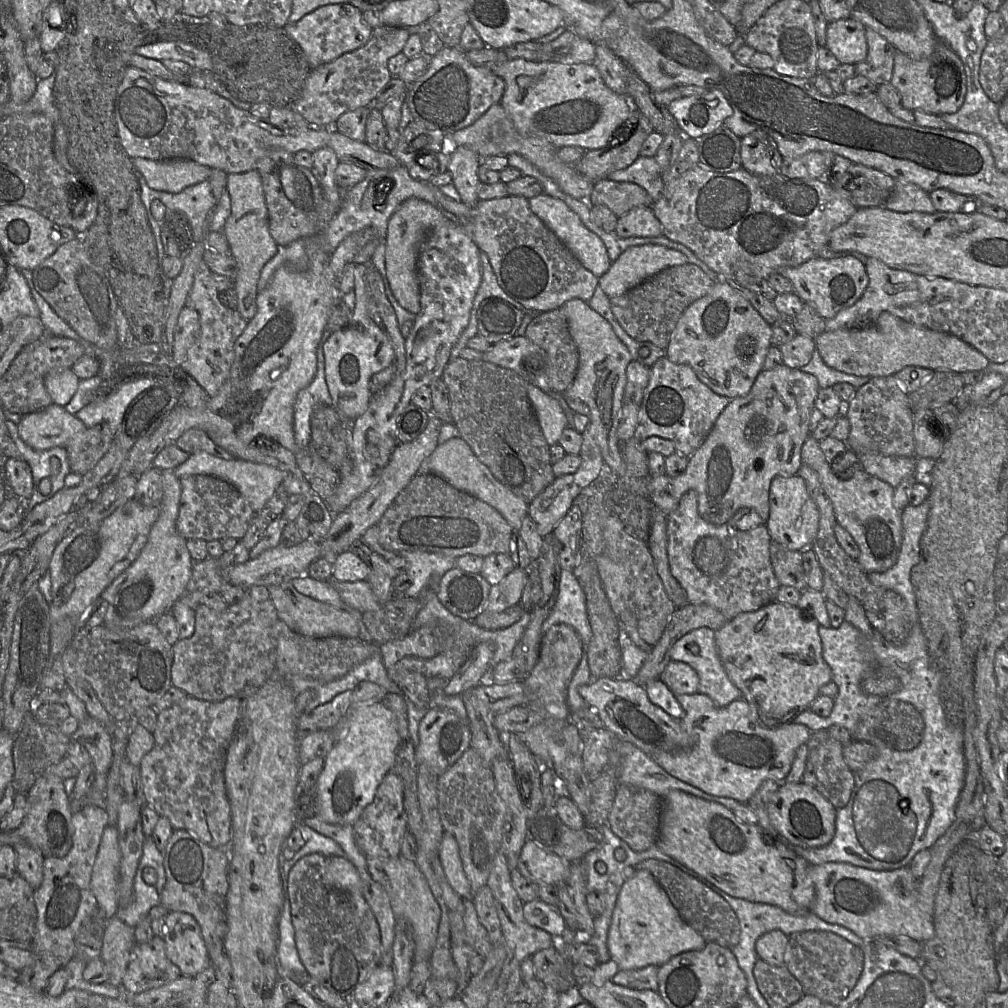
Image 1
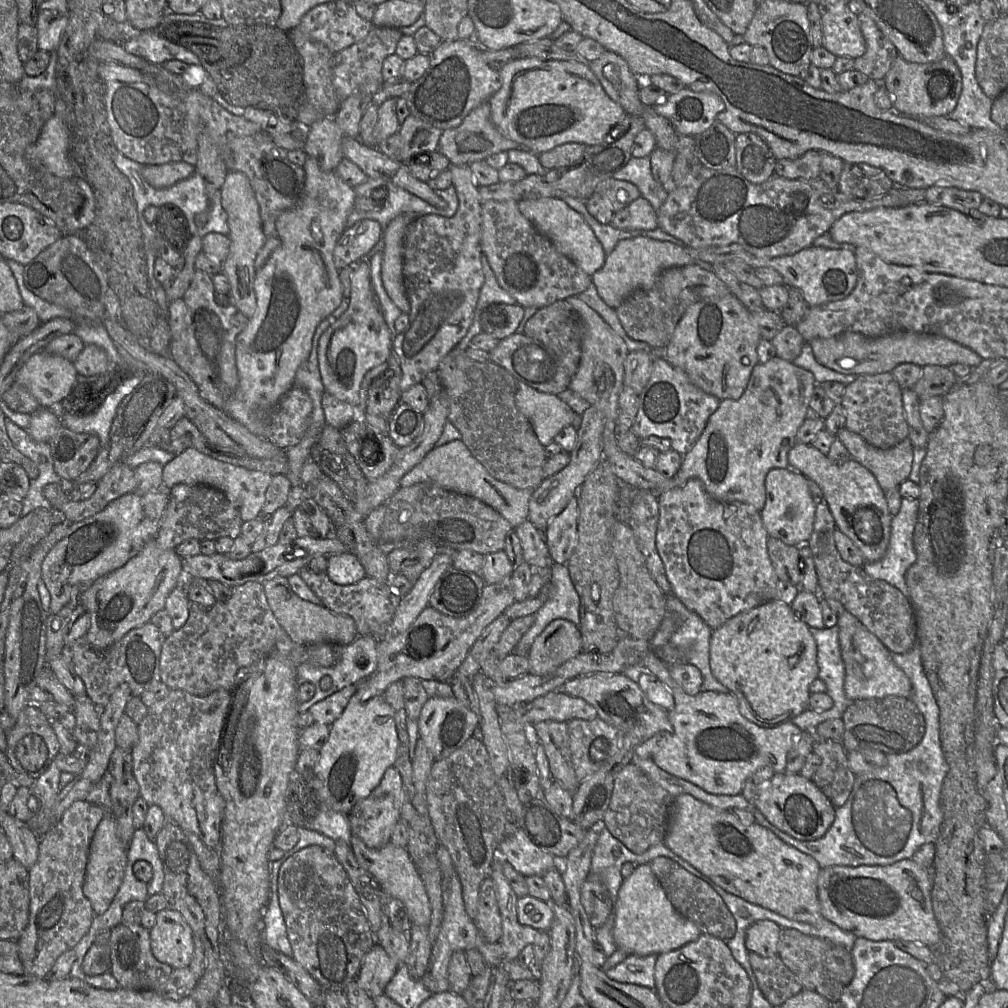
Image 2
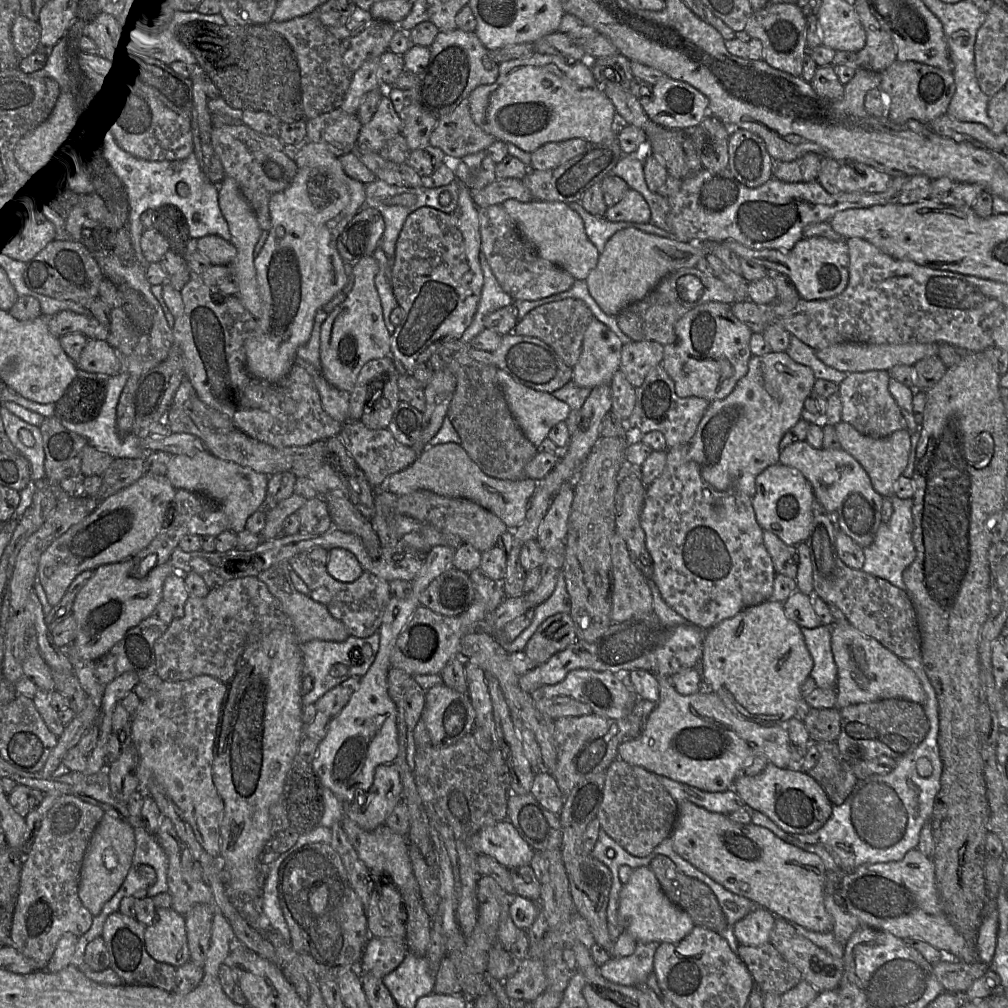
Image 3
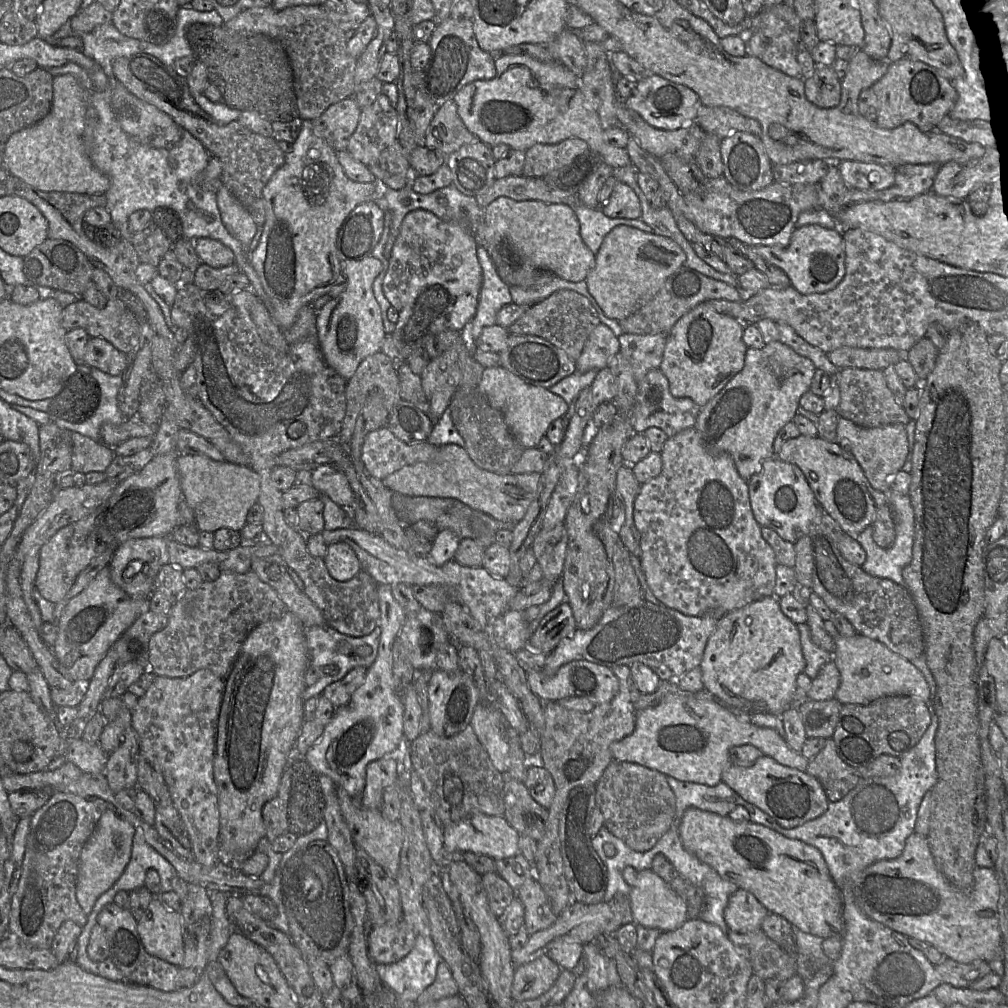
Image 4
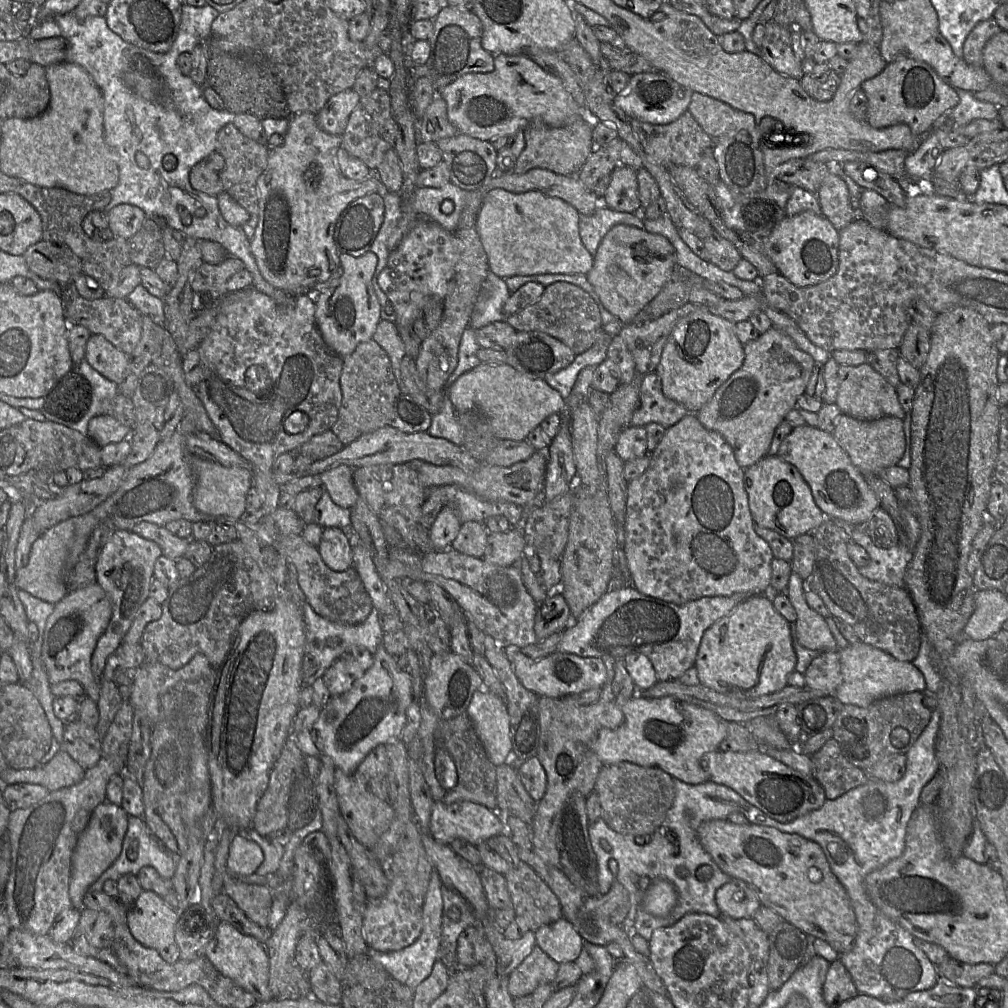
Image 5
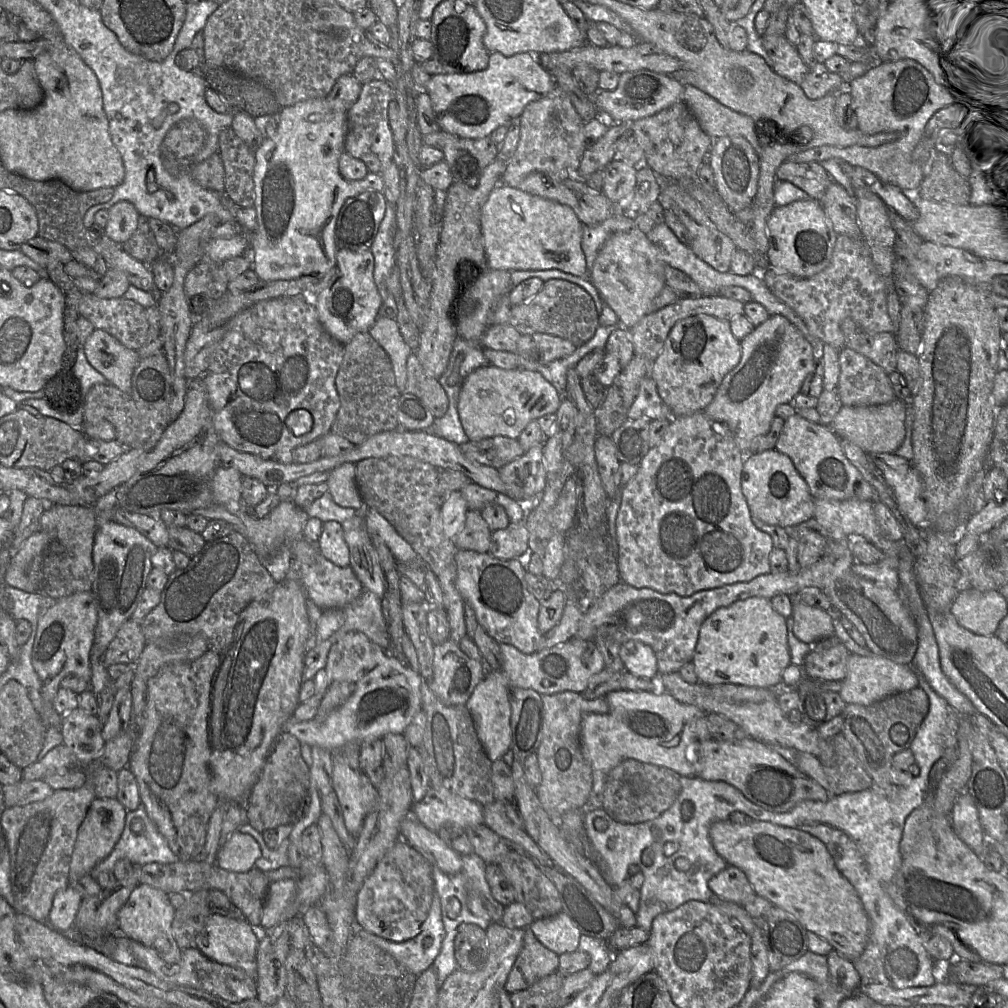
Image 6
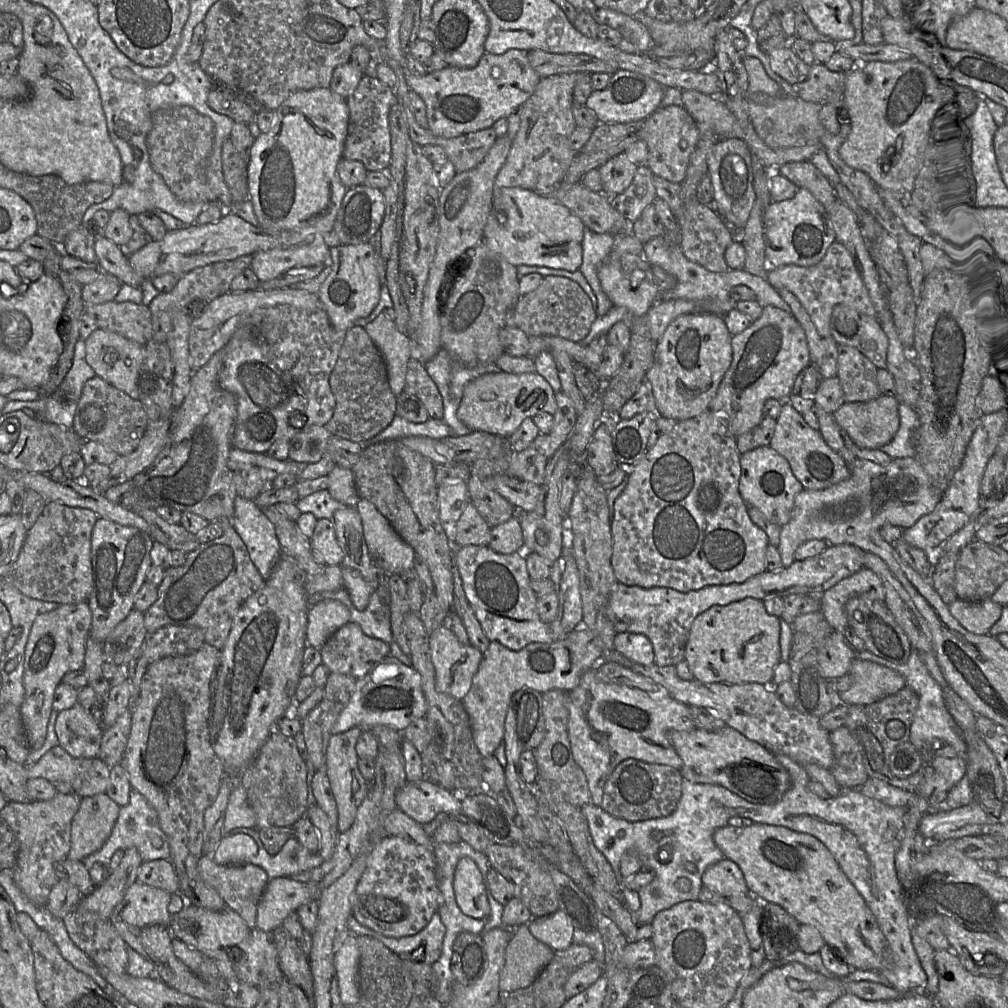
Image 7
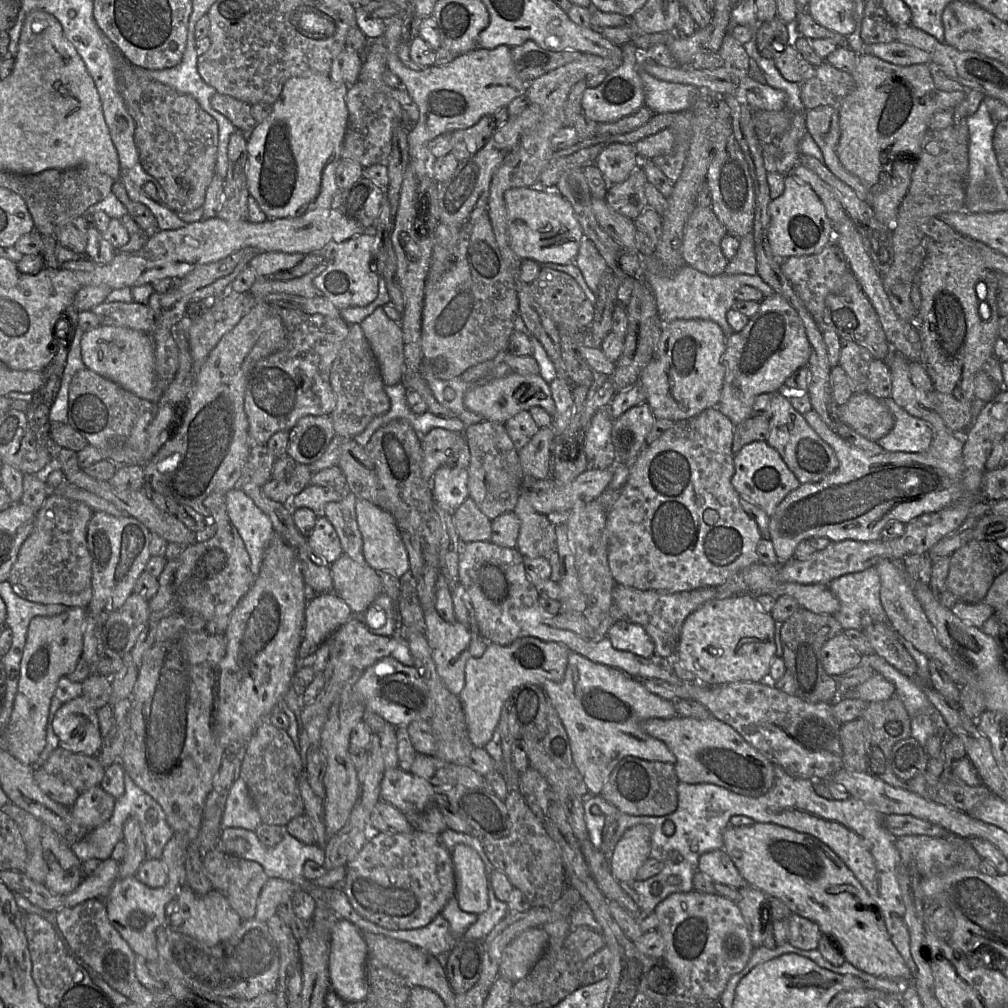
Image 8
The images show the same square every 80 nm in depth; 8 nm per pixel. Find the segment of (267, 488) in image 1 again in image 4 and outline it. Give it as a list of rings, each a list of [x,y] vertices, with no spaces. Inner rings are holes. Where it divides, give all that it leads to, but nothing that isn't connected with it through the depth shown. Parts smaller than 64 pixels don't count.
[[[178,454],[176,458],[180,487],[184,500],[194,511],[199,531],[215,532],[220,528],[241,531],[247,513],[258,502],[260,476],[251,467],[227,461],[215,461],[203,455]]]

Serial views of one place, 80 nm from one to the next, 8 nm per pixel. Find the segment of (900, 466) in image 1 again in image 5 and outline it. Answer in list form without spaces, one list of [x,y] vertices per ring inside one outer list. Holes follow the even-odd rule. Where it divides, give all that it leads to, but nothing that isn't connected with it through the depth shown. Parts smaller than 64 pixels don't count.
[[[841,413],[835,420],[833,437],[863,476],[878,475],[882,469],[898,465],[905,451],[903,420],[893,416],[863,421]]]

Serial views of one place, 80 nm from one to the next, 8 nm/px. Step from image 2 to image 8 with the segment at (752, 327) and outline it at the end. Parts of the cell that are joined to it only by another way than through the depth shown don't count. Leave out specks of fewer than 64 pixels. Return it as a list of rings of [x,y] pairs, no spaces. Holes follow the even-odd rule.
[[[679,319],[663,324],[653,358],[638,381],[656,419],[687,420],[718,405],[725,376],[726,339],[712,320]]]

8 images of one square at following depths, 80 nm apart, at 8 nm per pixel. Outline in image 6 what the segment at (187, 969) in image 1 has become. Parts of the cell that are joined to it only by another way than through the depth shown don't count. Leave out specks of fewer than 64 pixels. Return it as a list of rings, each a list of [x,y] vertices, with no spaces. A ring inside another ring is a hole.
[[[139,883],[118,912],[118,932],[129,940],[155,949],[166,963],[177,964],[181,959],[182,951],[175,941],[171,929],[175,912],[176,909],[171,905],[168,893]]]

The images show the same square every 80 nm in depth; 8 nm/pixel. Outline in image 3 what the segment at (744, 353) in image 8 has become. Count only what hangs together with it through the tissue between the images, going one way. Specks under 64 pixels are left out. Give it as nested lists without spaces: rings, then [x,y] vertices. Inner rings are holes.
[[[787,352],[752,355],[748,372],[724,399],[711,401],[697,431],[689,443],[688,455],[695,461],[702,478],[719,491],[736,488],[751,499],[756,492],[756,478],[767,467],[780,463],[780,441],[800,419],[804,401],[811,393],[815,376],[811,368],[795,362]]]

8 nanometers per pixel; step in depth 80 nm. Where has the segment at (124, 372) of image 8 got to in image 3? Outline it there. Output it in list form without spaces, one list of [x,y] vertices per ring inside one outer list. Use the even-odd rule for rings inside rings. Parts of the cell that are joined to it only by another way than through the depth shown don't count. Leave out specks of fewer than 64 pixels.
[[[88,339],[76,365],[84,372],[112,376],[123,370],[123,358],[105,340]]]

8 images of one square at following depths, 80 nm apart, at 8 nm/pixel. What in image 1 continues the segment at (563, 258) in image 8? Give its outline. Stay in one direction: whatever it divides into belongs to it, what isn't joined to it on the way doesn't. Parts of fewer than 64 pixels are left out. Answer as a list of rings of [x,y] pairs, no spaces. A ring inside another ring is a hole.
[[[544,193],[528,200],[531,211],[555,233],[587,270],[597,278],[609,270],[612,262],[609,259],[605,244],[596,234],[585,227],[580,217],[565,202]]]

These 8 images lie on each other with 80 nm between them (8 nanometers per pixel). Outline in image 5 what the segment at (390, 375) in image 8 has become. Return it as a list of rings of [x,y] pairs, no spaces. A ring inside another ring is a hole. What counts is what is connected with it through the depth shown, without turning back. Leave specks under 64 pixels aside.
[[[381,319],[373,339],[387,352],[390,357],[396,380],[400,386],[401,363],[406,356],[405,345],[394,322]]]

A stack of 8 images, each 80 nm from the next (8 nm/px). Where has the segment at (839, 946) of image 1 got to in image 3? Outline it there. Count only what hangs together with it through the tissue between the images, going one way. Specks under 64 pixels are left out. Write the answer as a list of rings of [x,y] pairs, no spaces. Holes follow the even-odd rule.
[[[775,918],[770,942],[786,961],[800,971],[802,979],[812,985],[818,992],[834,990],[839,987],[844,972],[843,959],[832,956],[826,950],[800,935],[785,919]]]

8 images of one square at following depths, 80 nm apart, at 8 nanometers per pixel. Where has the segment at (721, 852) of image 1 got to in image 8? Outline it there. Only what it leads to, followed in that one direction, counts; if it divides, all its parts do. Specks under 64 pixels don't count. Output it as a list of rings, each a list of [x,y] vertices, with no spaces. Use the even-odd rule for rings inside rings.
[[[755,822],[746,827],[729,826],[723,832],[723,849],[747,885],[759,889],[766,896],[778,898],[792,913],[815,922],[820,931],[830,937],[833,949],[840,949],[845,961],[868,974],[898,982],[913,982],[913,974],[892,943],[879,907],[851,870],[824,843],[806,833]]]

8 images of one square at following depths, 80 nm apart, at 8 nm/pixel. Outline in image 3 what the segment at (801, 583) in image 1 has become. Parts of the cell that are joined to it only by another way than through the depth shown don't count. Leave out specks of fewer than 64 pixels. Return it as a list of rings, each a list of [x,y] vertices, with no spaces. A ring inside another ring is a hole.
[[[763,530],[765,547],[772,558],[776,574],[796,579],[798,554],[796,545],[787,545],[774,533]]]

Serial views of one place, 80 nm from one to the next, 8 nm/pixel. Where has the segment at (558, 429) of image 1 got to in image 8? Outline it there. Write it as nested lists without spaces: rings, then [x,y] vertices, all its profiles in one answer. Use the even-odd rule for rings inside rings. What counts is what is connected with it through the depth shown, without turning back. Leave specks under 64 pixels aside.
[[[510,373],[504,377],[496,378],[488,383],[472,387],[464,396],[464,406],[468,410],[481,415],[484,420],[504,424],[508,419],[521,411],[528,411],[538,406],[553,416],[556,405],[551,395],[549,384],[538,375],[519,375]]]

